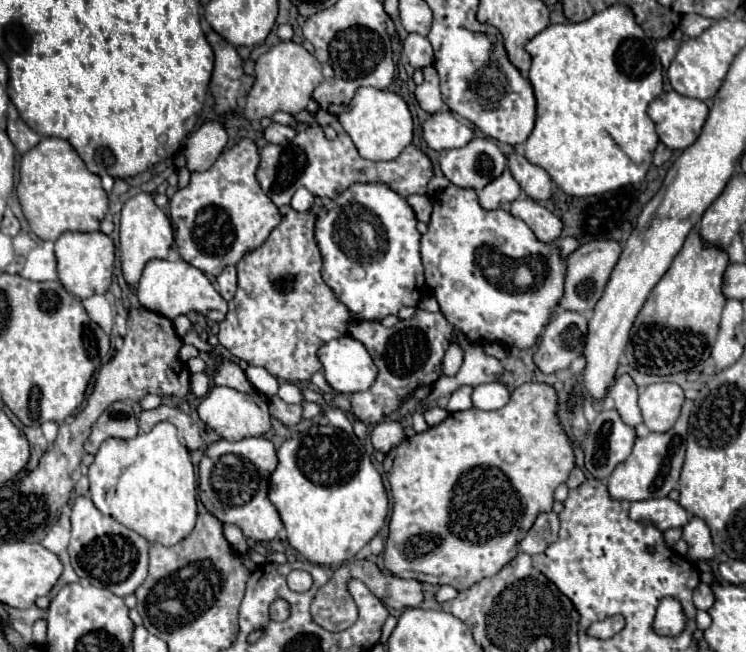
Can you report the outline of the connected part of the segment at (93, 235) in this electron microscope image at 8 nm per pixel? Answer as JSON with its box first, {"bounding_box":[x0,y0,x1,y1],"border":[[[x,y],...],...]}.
{"bounding_box":[55,232,115,298],"border":[[[65,232],[55,242],[57,270],[61,284],[77,298],[89,298],[91,294],[105,294],[113,280],[115,244],[103,232]]]}

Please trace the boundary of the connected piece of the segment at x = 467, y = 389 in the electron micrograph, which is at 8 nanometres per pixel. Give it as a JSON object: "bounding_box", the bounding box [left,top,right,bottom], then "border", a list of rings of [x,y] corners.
{"bounding_box":[447,386,473,414],"border":[[[463,386],[459,390],[455,390],[449,398],[449,404],[447,404],[447,412],[453,414],[453,412],[459,412],[459,410],[469,410],[473,408],[471,404],[471,392],[473,388],[471,386]]]}

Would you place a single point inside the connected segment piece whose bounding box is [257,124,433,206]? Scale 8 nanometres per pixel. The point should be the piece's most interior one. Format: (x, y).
(325, 167)

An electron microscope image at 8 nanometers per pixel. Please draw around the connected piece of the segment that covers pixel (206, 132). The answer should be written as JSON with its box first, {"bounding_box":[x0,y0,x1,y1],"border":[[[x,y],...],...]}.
{"bounding_box":[185,120,227,170],"border":[[[209,120],[199,126],[187,140],[185,140],[185,160],[187,160],[187,170],[207,170],[221,150],[227,144],[227,132],[219,120]]]}

